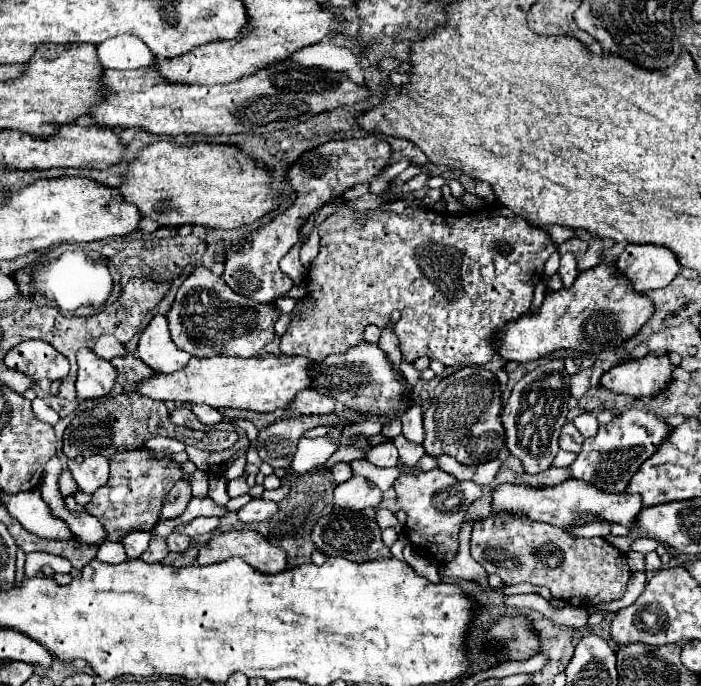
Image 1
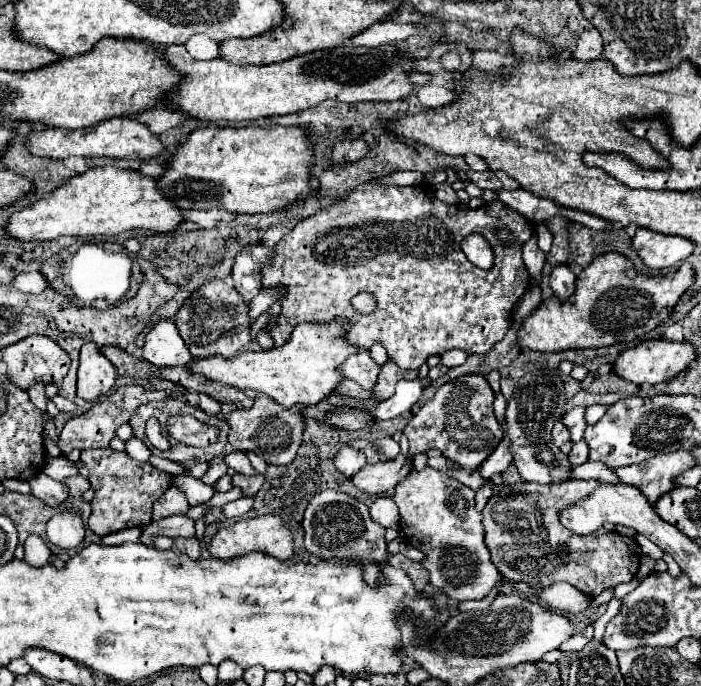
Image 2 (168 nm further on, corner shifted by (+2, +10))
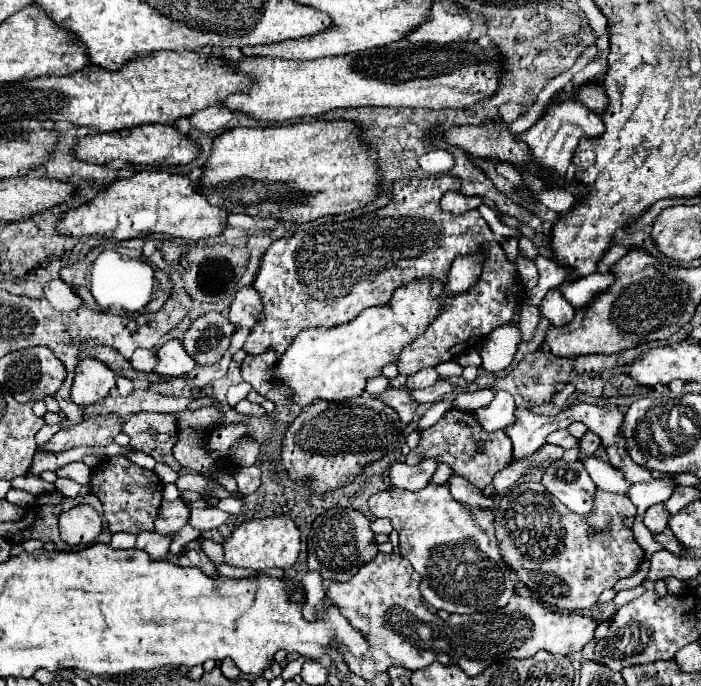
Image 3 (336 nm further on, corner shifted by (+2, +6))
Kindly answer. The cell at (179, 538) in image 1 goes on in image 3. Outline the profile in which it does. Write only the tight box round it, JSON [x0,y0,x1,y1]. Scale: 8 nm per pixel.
[177,540,219,578]

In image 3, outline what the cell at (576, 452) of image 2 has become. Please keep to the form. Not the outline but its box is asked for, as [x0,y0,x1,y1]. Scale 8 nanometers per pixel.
[579,432,601,456]

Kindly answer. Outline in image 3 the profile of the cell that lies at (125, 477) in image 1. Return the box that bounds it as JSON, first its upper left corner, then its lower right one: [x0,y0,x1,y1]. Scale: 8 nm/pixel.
[91,456,163,534]

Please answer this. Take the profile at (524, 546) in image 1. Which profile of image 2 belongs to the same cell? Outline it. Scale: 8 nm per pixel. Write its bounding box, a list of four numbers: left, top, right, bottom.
[483,480,641,596]

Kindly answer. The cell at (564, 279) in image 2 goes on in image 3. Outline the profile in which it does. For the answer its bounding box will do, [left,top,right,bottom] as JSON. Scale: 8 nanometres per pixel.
[541,288,575,326]

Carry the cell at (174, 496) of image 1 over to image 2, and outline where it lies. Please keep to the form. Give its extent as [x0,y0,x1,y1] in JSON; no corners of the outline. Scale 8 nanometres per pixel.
[153,488,189,520]

